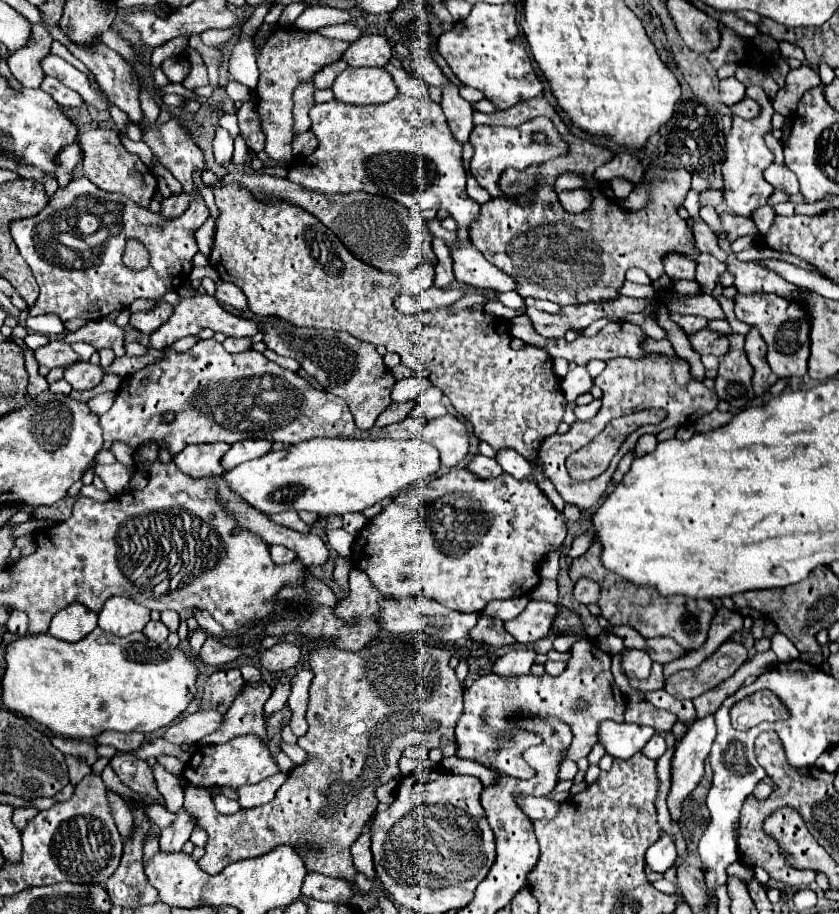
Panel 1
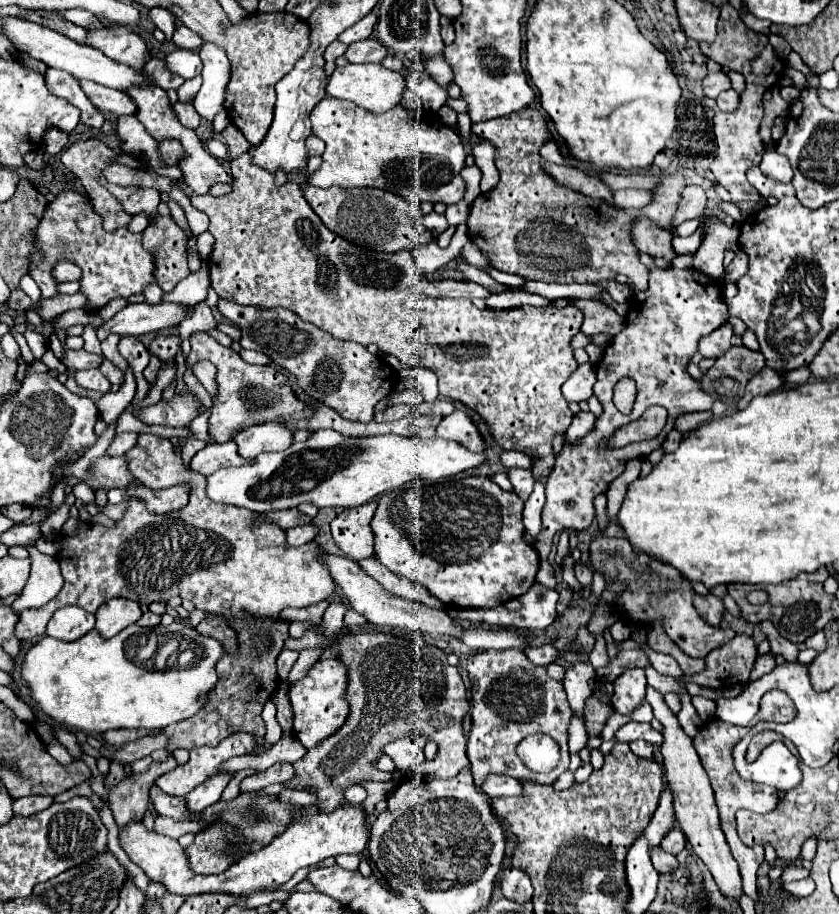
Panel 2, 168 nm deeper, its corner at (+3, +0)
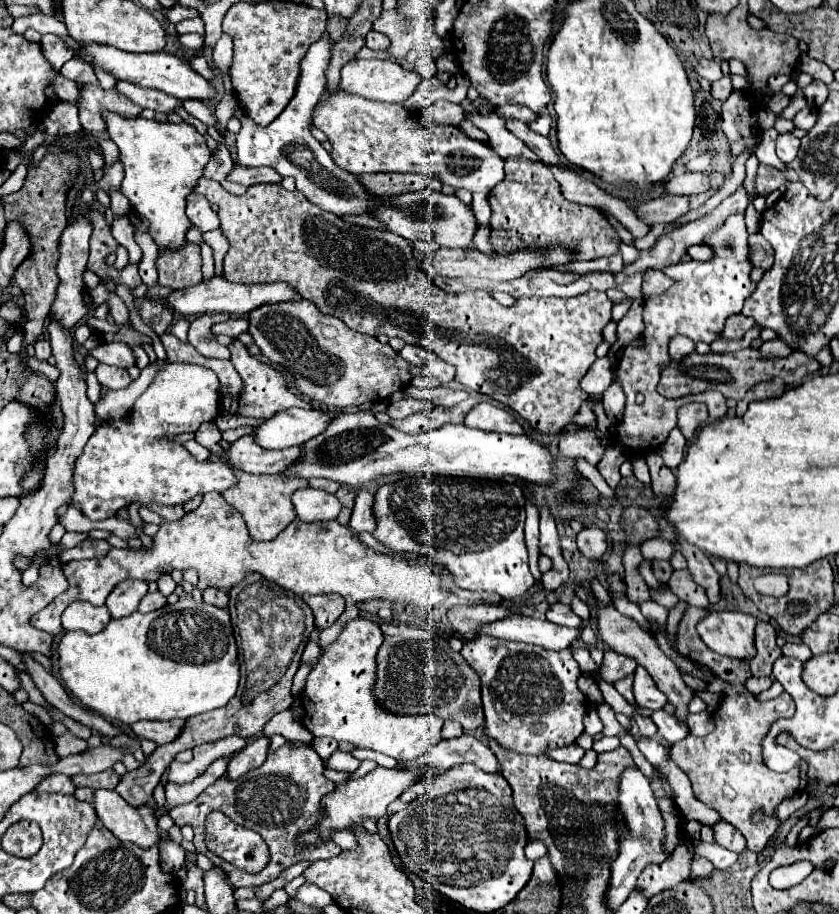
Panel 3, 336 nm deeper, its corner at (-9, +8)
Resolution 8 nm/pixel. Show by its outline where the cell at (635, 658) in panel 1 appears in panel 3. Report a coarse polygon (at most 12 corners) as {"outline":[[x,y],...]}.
{"outline":[[644,667],[634,671],[638,707],[658,711],[666,697]]}

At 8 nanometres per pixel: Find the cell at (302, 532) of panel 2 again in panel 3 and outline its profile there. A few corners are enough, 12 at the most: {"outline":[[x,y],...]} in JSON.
{"outline":[[320,489],[292,495],[304,523],[332,521],[340,501]]}

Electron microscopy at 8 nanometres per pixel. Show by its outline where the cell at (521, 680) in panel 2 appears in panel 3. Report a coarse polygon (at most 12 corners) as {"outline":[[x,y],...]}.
{"outline":[[478,635],[484,735],[520,755],[576,743],[570,651]]}

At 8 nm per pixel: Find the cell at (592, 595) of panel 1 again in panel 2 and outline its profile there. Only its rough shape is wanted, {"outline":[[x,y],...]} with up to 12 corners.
{"outline":[[574,561],[574,575],[582,585],[592,583],[588,563]]}

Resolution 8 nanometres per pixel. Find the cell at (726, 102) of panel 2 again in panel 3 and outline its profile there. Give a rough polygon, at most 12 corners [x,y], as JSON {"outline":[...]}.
{"outline":[[730,77],[712,83],[712,97],[726,101],[734,87]]}

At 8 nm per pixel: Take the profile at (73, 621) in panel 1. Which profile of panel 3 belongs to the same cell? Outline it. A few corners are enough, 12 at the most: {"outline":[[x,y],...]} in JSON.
{"outline":[[74,601],[62,613],[66,631],[100,633],[108,607]]}

